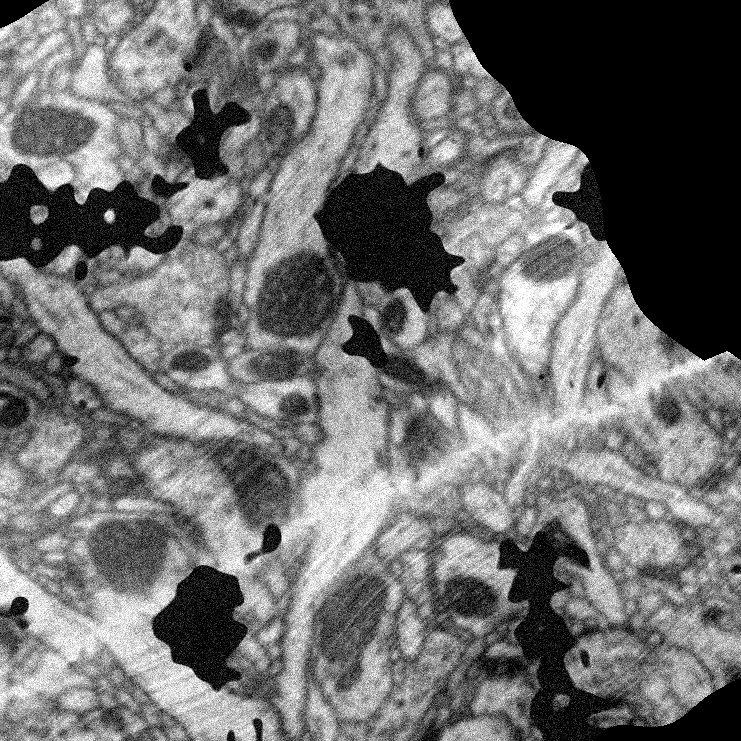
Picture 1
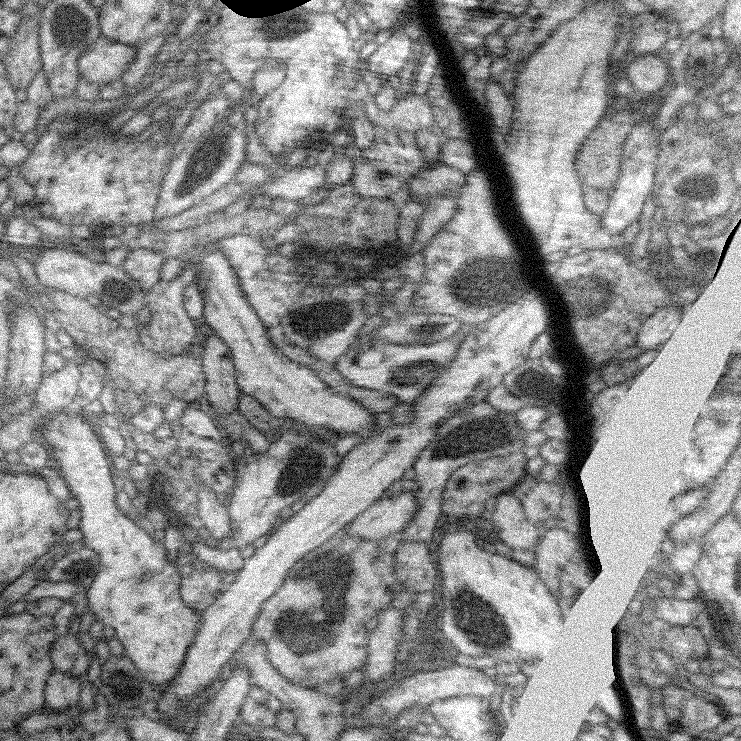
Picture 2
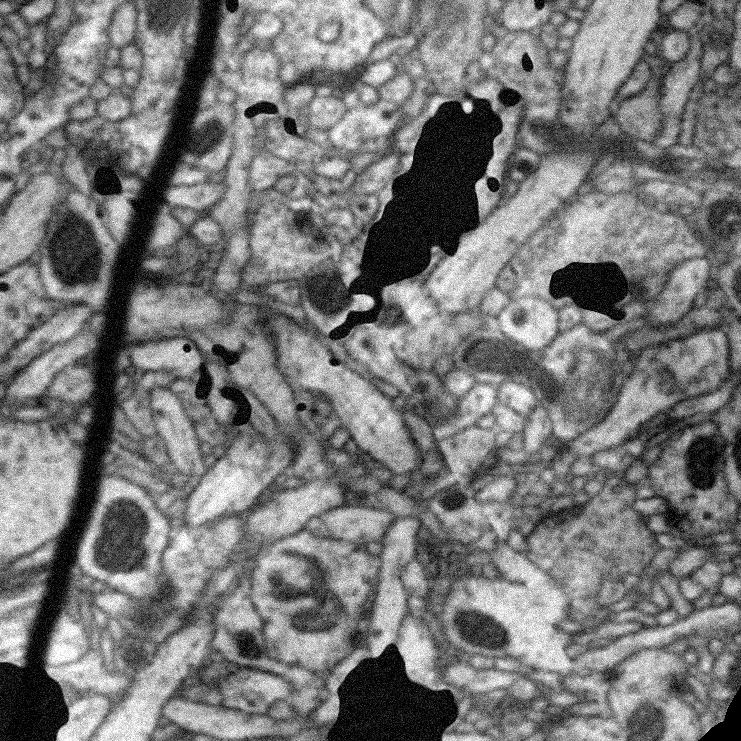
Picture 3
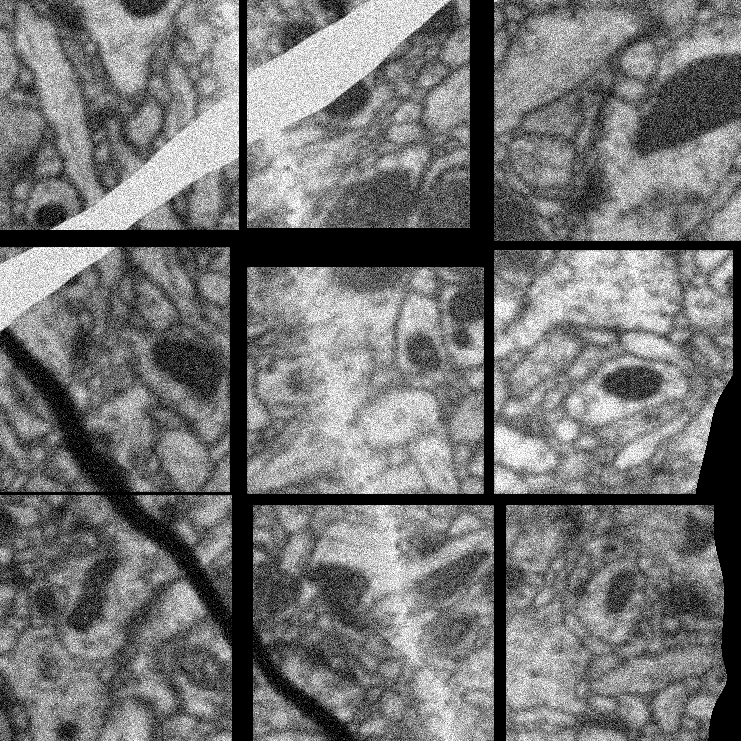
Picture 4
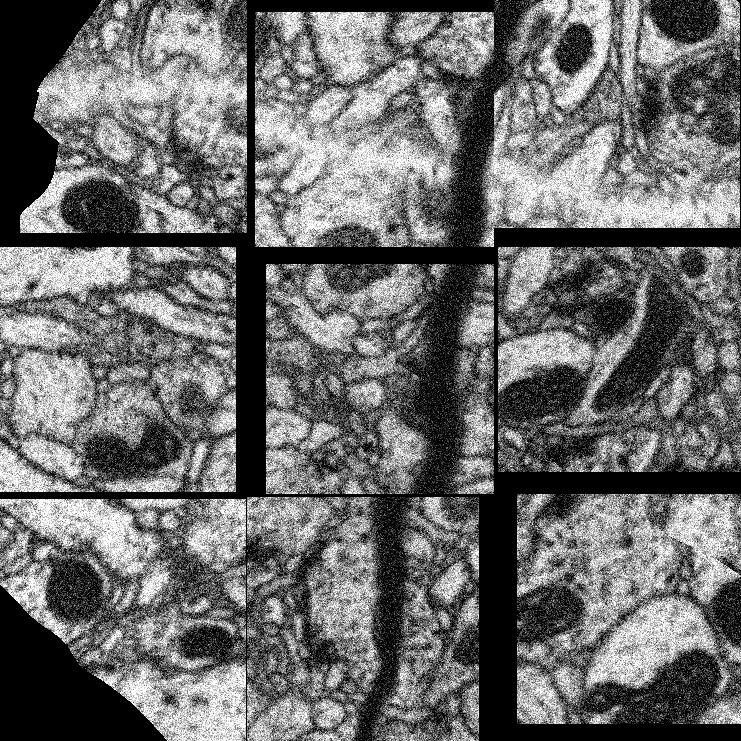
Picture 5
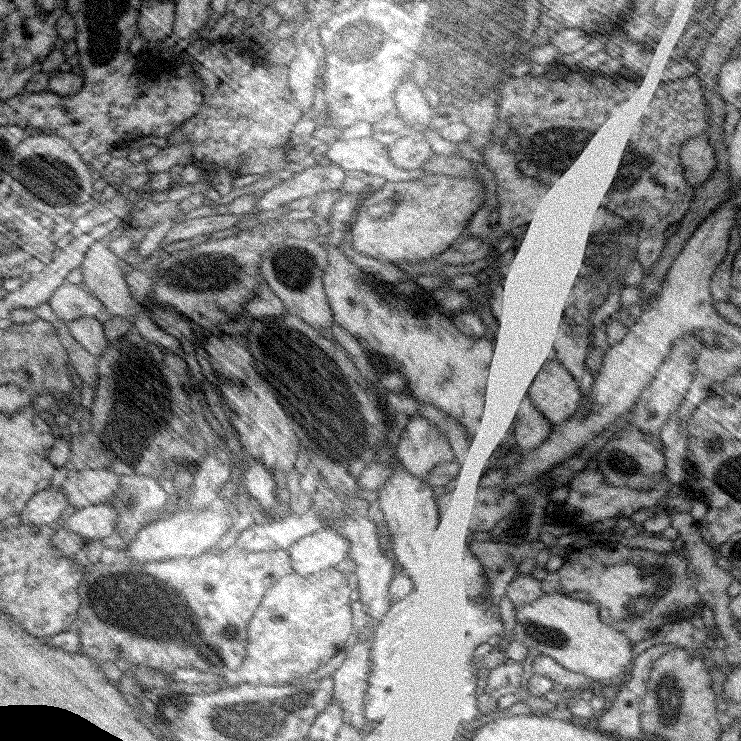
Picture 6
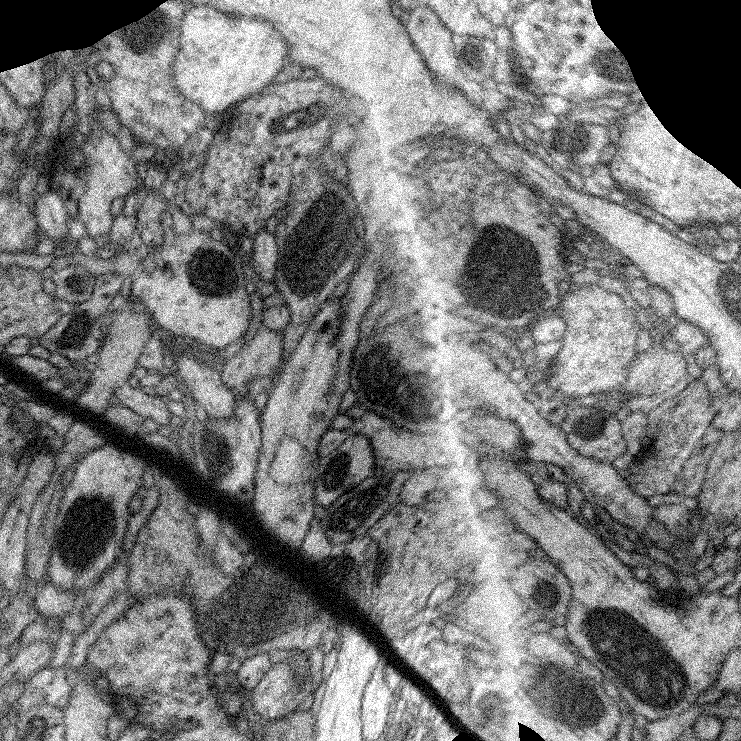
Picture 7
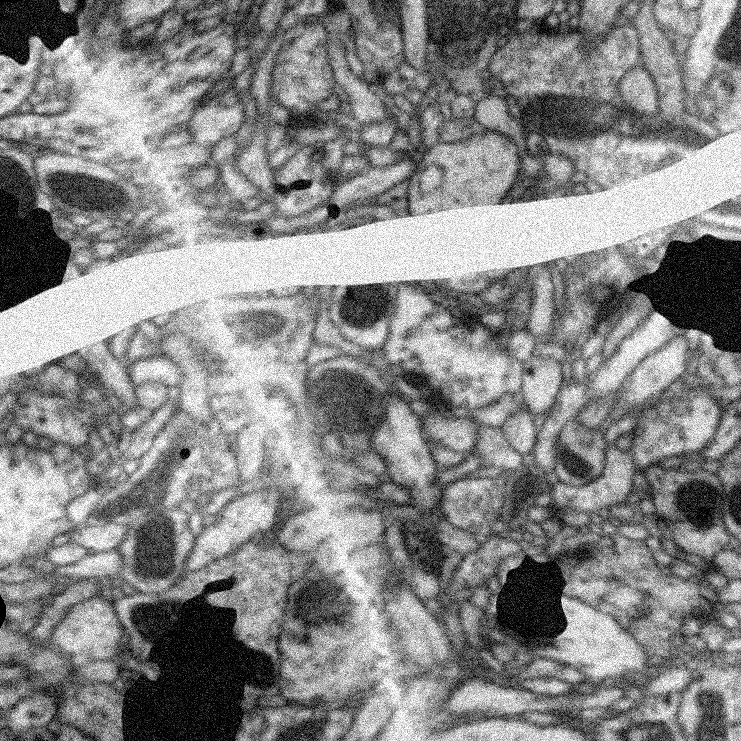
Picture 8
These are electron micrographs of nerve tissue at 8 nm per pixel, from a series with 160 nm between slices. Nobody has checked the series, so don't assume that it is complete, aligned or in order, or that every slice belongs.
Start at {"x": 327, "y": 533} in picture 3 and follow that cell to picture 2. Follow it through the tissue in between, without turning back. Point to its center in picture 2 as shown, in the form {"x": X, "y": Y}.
{"x": 388, "y": 516}

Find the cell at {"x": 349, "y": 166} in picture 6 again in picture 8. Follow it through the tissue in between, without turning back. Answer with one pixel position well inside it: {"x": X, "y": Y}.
{"x": 367, "y": 107}

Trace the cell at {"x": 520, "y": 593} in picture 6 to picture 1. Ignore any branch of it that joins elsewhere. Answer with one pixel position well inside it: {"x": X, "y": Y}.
{"x": 486, "y": 505}

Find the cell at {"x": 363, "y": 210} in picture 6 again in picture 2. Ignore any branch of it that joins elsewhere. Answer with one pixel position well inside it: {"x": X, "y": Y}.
{"x": 491, "y": 264}

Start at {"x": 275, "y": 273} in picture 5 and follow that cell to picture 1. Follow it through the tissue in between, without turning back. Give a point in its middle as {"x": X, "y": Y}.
{"x": 51, "y": 128}

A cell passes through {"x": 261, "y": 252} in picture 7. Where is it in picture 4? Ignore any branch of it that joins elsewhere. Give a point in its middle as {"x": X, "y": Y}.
{"x": 295, "y": 556}

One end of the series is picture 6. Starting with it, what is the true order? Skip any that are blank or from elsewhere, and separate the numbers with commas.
6, 8, 3, 2, 1, 7, 4, 5

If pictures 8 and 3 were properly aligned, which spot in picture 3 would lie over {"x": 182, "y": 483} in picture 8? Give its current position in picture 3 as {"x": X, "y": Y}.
{"x": 148, "y": 467}

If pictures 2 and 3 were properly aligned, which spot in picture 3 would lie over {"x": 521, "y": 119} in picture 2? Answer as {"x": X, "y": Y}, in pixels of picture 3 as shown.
{"x": 578, "y": 72}

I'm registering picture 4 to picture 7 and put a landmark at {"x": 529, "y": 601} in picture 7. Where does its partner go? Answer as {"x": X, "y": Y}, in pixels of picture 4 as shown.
{"x": 199, "y": 38}

